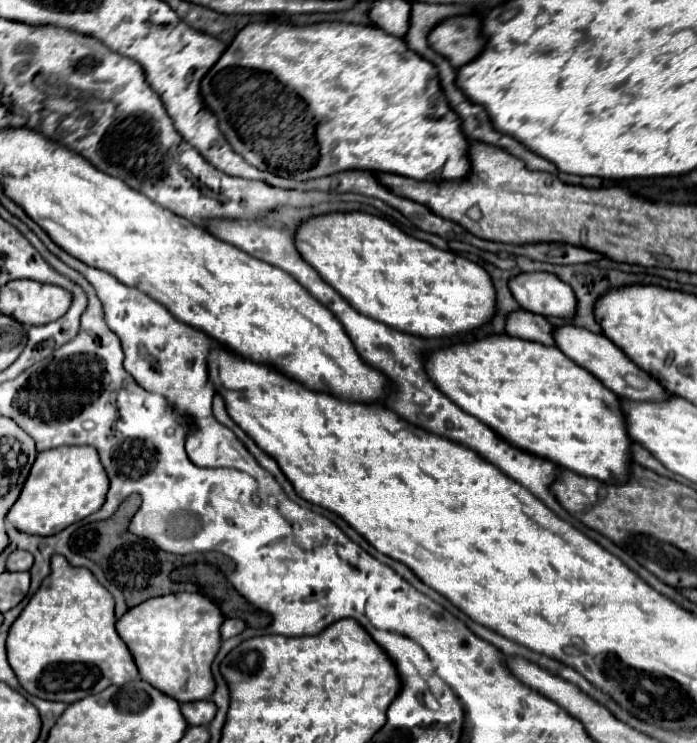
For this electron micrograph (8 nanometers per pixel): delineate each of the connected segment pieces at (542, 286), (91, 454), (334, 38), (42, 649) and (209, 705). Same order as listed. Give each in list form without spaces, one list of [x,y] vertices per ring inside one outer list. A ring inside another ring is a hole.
[[[521,273],[509,281],[509,289],[517,303],[531,313],[559,319],[571,319],[577,313],[573,289],[551,273]]]
[[[91,445],[79,447],[55,447],[41,451],[25,481],[25,487],[7,513],[7,519],[25,533],[31,535],[55,535],[75,521],[99,511],[105,503],[109,489],[109,477],[99,461],[99,453]]]
[[[251,23],[241,33],[237,33],[237,37],[221,55],[221,59],[207,71],[207,75],[201,81],[201,95],[207,109],[215,113],[219,121],[219,129],[225,133],[231,149],[239,153],[247,163],[255,165],[259,171],[269,171],[279,177],[293,177],[295,181],[319,179],[319,177],[327,177],[351,169],[403,173],[405,177],[415,177],[425,181],[451,181],[471,173],[471,161],[467,161],[467,139],[461,131],[459,115],[451,113],[441,89],[427,91],[427,85],[435,75],[437,69],[429,61],[425,61],[415,51],[411,51],[403,39],[387,35],[379,27],[351,25],[351,23],[317,23],[309,27],[279,25],[279,23]]]
[[[53,555],[51,571],[7,637],[9,665],[23,689],[49,701],[73,703],[101,693],[109,685],[137,679],[135,659],[115,629],[113,595],[89,569],[69,565],[63,555]]]
[[[191,701],[183,703],[181,711],[189,725],[209,725],[217,713],[217,705],[213,701]]]

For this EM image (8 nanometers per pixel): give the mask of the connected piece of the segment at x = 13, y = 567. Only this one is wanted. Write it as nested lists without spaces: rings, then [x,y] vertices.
[[[13,551],[7,559],[7,571],[29,571],[33,565],[33,555],[29,551]]]

